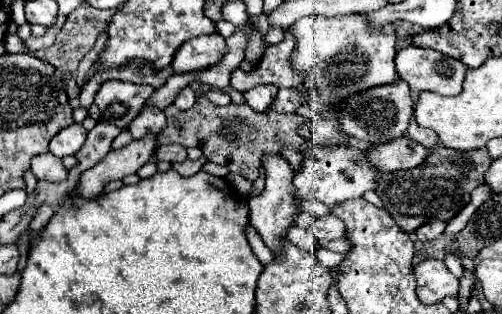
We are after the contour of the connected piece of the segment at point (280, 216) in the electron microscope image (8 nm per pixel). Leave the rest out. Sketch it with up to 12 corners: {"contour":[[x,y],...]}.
{"contour":[[264,156],[266,188],[248,200],[250,224],[272,252],[292,226],[292,168]]}

